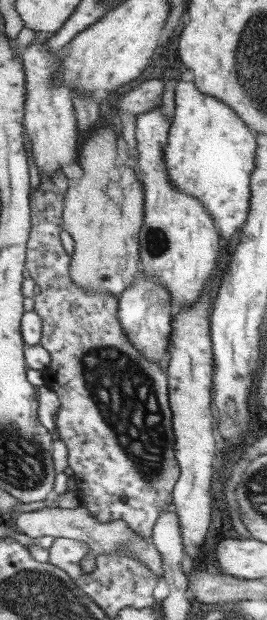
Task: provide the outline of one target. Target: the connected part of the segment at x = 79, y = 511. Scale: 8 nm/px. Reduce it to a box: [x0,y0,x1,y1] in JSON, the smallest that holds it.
[16,504,162,578]

